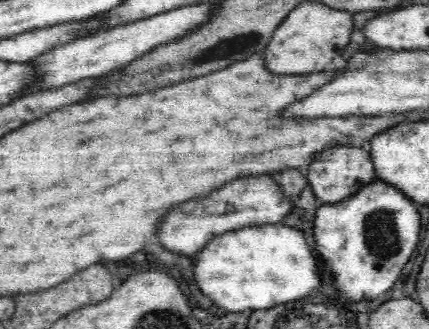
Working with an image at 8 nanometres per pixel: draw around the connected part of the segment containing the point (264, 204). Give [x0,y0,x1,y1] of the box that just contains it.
[157,178,294,254]

